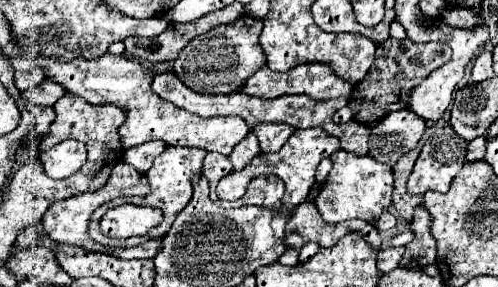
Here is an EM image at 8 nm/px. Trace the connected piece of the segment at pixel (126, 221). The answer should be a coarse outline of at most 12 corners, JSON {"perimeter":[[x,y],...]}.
{"perimeter":[[119,205],[101,219],[111,237],[147,235],[161,223],[153,207]]}

